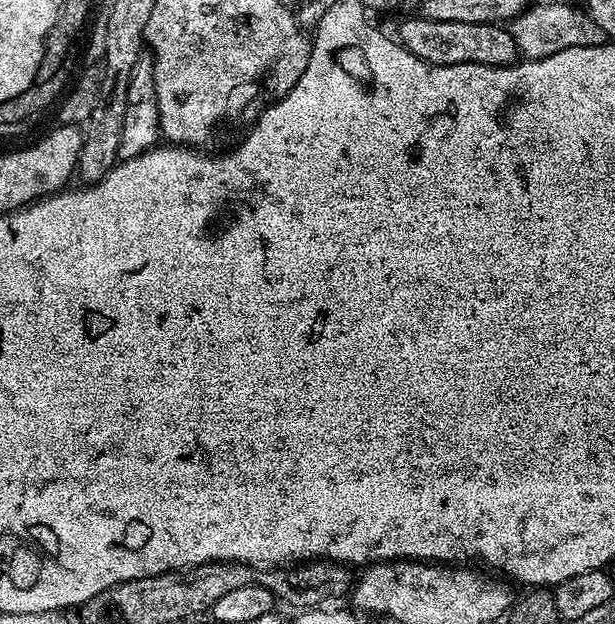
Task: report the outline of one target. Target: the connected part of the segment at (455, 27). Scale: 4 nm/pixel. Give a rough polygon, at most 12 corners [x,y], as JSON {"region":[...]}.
{"region":[[413,16],[394,31],[429,66],[517,61],[511,29]]}

